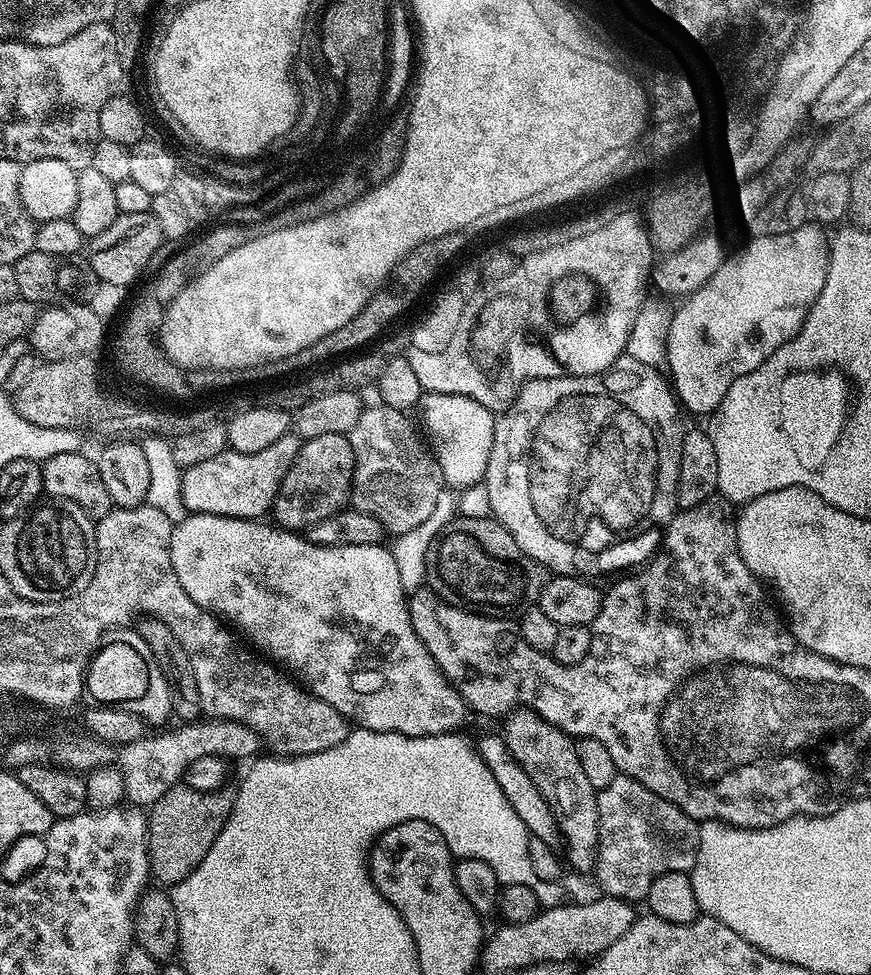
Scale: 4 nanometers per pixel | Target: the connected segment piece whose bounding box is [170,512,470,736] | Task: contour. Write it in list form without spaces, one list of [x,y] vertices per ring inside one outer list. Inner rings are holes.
[[[198,512],[189,514],[181,524],[175,525],[170,538],[170,562],[174,566],[174,574],[178,574],[178,582],[182,582],[182,590],[186,590],[186,594],[190,594],[190,598],[194,598],[198,606],[223,618],[233,629],[241,628],[261,648],[259,651],[269,661],[275,662],[281,669],[291,673],[297,681],[302,682],[303,687],[311,691],[312,695],[334,706],[334,710],[338,710],[338,714],[342,714],[344,719],[353,725],[369,728],[375,732],[397,732],[407,736],[442,736],[463,729],[460,727],[464,724],[464,715],[469,715],[470,709],[455,686],[448,681],[446,674],[442,674],[442,670],[426,650],[422,638],[414,634],[406,593],[402,590],[402,581],[398,579],[398,565],[394,563],[391,547],[384,544],[374,546],[315,544],[308,540],[307,535],[299,531],[285,530],[271,523],[270,525],[260,523],[264,522],[259,519],[239,520],[229,516]]]

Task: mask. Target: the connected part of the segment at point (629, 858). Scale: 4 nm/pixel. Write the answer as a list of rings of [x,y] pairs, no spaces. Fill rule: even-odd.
[[[617,774],[610,786],[599,789],[598,842],[594,877],[609,896],[629,902],[643,901],[659,875],[668,871],[691,873],[698,858],[697,821],[642,782]]]

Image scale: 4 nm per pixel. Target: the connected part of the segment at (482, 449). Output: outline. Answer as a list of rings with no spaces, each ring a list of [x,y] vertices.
[[[427,393],[422,400],[424,424],[432,435],[430,448],[436,457],[440,473],[449,489],[465,490],[479,485],[490,462],[490,450],[494,442],[496,416],[486,406],[474,402],[469,396]]]

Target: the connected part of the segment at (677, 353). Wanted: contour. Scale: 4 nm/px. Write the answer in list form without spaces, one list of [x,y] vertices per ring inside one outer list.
[[[809,222],[803,224],[800,228],[794,229],[792,232],[780,230],[777,231],[777,236],[760,236],[757,240],[750,241],[737,256],[729,255],[725,259],[723,266],[710,277],[708,283],[702,285],[698,291],[693,292],[691,296],[687,297],[681,303],[684,304],[681,308],[677,307],[673,311],[670,330],[668,331],[667,371],[669,373],[672,372],[670,383],[676,393],[677,401],[687,411],[689,408],[692,412],[705,412],[705,414],[715,412],[716,408],[722,402],[722,398],[726,398],[726,390],[730,390],[730,386],[734,381],[742,378],[742,374],[750,374],[750,370],[754,370],[756,365],[766,362],[766,358],[770,358],[770,354],[774,354],[774,350],[778,350],[786,342],[790,342],[795,336],[800,334],[800,327],[804,325],[804,319],[808,317],[808,311],[812,309],[812,303],[816,301],[818,294],[822,294],[822,286],[826,282],[826,274],[828,273],[830,240],[829,237],[824,237],[823,230],[825,230],[823,227]]]

